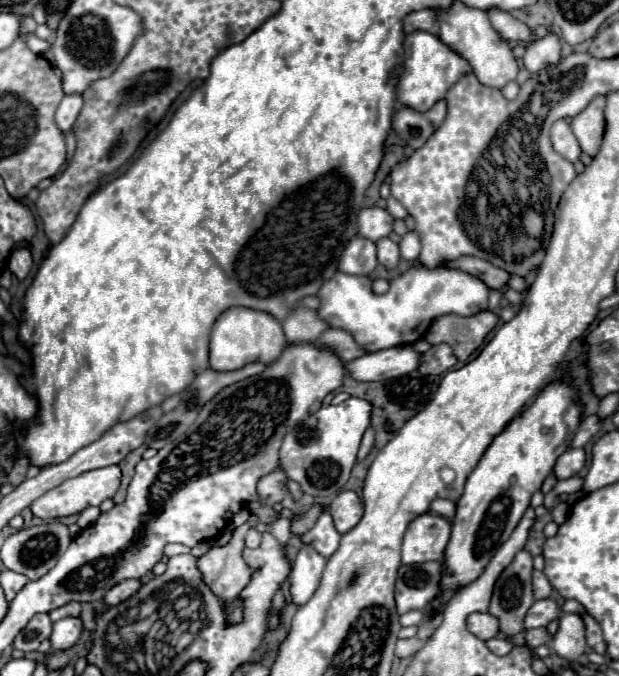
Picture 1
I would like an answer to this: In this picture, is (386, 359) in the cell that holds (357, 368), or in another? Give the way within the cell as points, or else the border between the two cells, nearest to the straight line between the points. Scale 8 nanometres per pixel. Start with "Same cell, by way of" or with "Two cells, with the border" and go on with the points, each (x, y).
Same cell, by way of (372, 364)

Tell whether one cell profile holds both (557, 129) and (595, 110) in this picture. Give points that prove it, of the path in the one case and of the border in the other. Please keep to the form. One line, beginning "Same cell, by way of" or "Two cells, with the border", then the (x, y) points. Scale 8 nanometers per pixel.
Two cells, with the border (568, 120), (570, 126), (572, 127), (572, 132), (576, 135), (576, 138), (580, 143), (580, 148), (582, 149), (583, 153)

